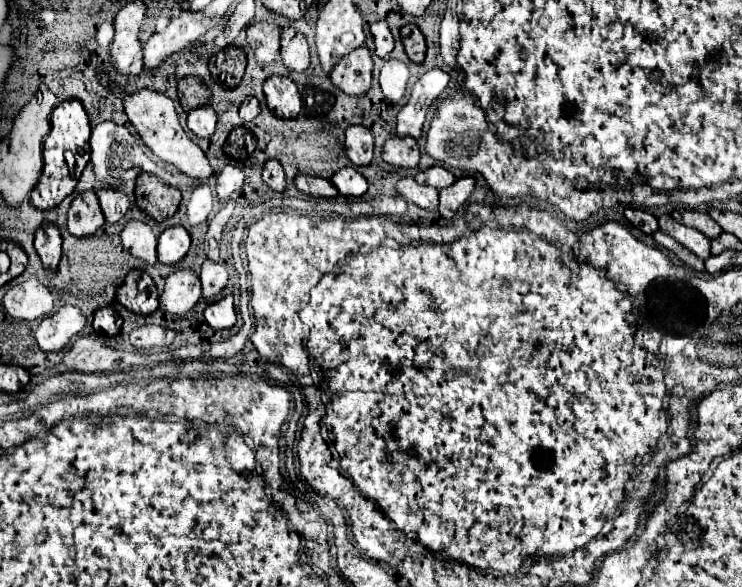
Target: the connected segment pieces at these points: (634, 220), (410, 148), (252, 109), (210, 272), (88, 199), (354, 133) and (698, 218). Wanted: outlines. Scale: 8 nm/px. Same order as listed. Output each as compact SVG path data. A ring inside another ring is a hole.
M628 208L628 210L624 212L624 216L626 216L626 220L628 220L634 228L640 228L644 234L654 234L654 232L658 230L658 220L656 220L652 214L644 212L644 210Z
M392 138L384 144L382 158L384 158L384 162L398 166L398 168L416 168L420 162L418 144L414 138L408 138L408 140Z
M246 98L246 100L242 102L242 106L240 106L240 118L242 118L244 122L250 122L250 120L254 120L258 114L260 114L260 104L258 104L258 100L256 100L256 98Z
M206 258L202 264L202 270L200 270L200 282L202 282L202 296L212 300L226 288L228 272L222 264L216 264Z
M96 192L78 194L68 210L68 232L72 236L90 236L104 224L104 214L98 204Z
M350 126L344 146L354 166L368 166L374 158L374 136L366 126Z
M674 210L672 216L684 224L684 226L690 226L690 228L696 228L700 230L704 236L708 236L710 240L720 236L722 234L722 228L704 212L696 212L696 210Z

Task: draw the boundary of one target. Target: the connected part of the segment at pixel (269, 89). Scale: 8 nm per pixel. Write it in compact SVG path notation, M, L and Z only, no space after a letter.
M272 76L264 82L264 94L266 94L268 108L276 118L294 120L300 114L302 102L300 102L298 88L292 80Z

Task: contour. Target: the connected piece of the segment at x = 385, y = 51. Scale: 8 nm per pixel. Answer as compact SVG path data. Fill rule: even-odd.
M384 20L374 22L370 26L370 32L372 32L374 44L376 44L376 56L386 58L392 52L392 48L394 48L394 40L392 40L392 34L388 30L388 24Z

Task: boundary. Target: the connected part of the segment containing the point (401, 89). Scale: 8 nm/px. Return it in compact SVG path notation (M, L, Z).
M392 58L386 60L380 72L380 88L384 96L392 102L400 100L406 92L406 84L408 84L408 66L400 60L392 60Z

